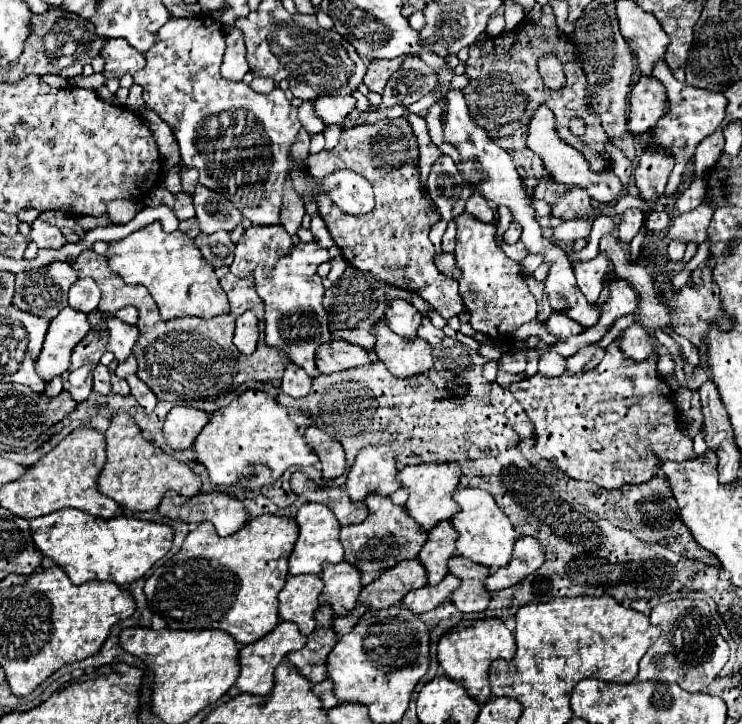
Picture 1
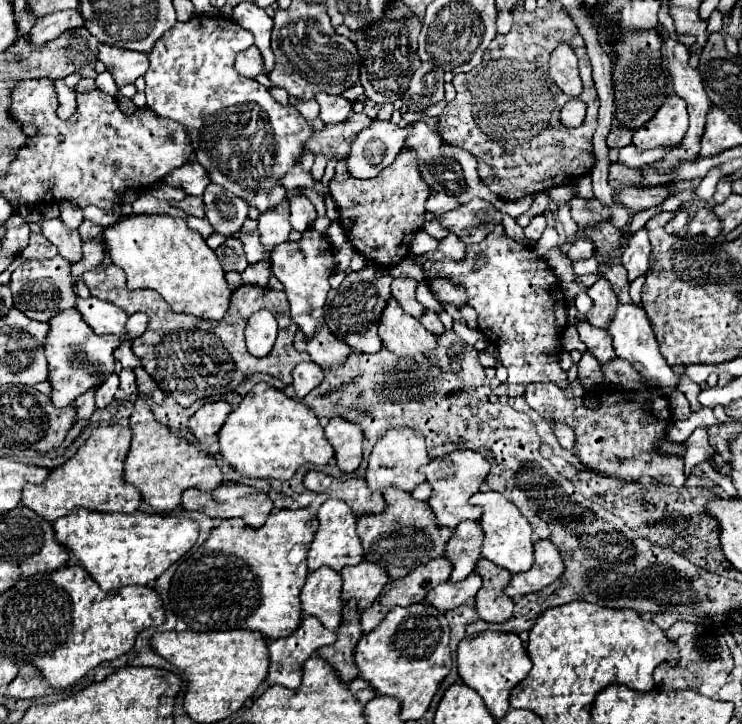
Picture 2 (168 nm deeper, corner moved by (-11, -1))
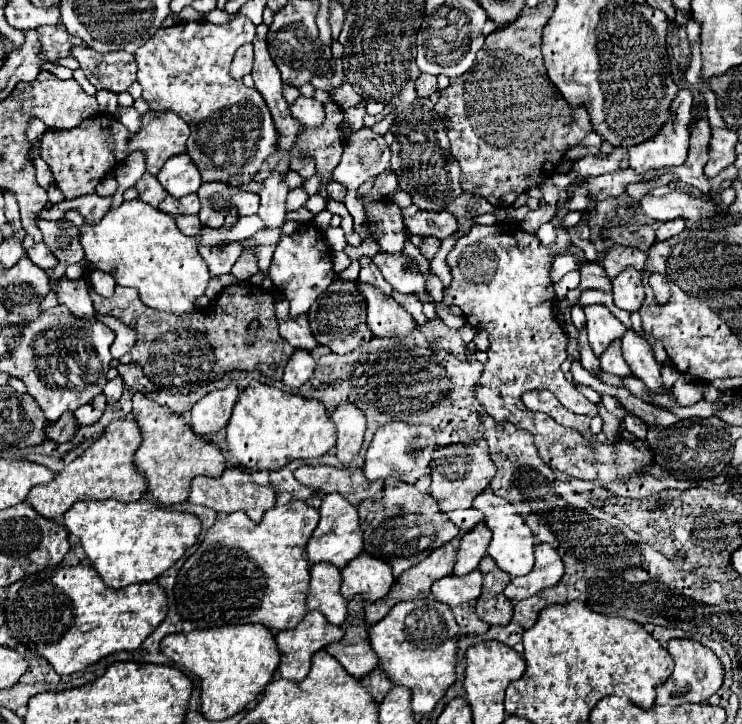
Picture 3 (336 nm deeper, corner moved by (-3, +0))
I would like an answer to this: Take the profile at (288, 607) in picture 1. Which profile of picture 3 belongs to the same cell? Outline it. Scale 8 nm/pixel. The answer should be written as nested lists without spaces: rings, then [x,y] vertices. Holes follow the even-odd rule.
[[[320,562],[310,568],[308,610],[320,610],[330,624],[340,626],[348,616],[348,600],[340,594],[340,570]]]

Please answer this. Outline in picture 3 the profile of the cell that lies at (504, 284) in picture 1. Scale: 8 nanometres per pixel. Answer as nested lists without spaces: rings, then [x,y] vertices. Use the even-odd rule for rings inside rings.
[[[502,222],[498,226],[472,226],[472,230],[462,236],[446,256],[446,264],[452,272],[452,284],[448,290],[444,290],[442,302],[448,306],[458,306],[470,326],[476,330],[488,330],[490,334],[490,360],[484,364],[484,372],[474,384],[476,400],[496,422],[506,420],[516,428],[530,432],[540,448],[540,458],[550,468],[580,480],[598,482],[602,486],[616,480],[624,482],[640,472],[646,472],[652,464],[652,452],[648,448],[636,448],[620,434],[616,434],[612,440],[602,432],[594,434],[592,438],[582,438],[582,434],[576,430],[564,428],[550,416],[530,412],[524,406],[522,394],[536,388],[550,390],[570,412],[590,418],[594,418],[598,412],[596,404],[588,402],[560,372],[560,364],[568,358],[568,336],[556,322],[556,294],[548,272],[554,256],[572,246],[570,234],[556,228],[554,246],[546,248],[540,244],[536,234],[528,234],[516,224],[512,224],[512,236],[508,230],[510,224]],[[586,466],[590,472],[586,472]]]

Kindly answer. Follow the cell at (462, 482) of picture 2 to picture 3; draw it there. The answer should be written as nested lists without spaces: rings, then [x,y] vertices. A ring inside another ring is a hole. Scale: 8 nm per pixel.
[[[448,446],[444,448],[444,456],[432,462],[432,496],[438,500],[438,506],[456,526],[462,526],[462,532],[476,528],[476,524],[484,522],[484,514],[472,508],[472,500],[490,486],[490,480],[496,474],[496,464],[492,462],[486,446]]]

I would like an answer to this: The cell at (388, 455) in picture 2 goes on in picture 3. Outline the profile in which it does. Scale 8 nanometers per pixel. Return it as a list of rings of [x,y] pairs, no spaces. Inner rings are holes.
[[[388,422],[372,438],[372,444],[366,452],[364,474],[368,480],[384,480],[388,476],[400,478],[404,482],[416,484],[416,480],[424,474],[430,474],[432,452],[438,448],[434,428],[422,424],[406,424],[406,422]]]

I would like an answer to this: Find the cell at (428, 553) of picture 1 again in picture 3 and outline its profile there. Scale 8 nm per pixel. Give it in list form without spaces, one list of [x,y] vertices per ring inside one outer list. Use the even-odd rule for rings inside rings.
[[[478,524],[472,532],[466,532],[462,536],[462,544],[458,548],[458,560],[454,566],[454,574],[464,576],[464,574],[476,570],[478,562],[488,554],[486,548],[488,548],[490,540],[492,540],[492,532],[484,524]]]

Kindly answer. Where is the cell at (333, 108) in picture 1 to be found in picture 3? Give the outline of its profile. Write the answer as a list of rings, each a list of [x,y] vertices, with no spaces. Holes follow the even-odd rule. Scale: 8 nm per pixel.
[[[300,96],[294,104],[290,104],[290,114],[302,126],[320,126],[324,122],[324,106],[322,102],[316,102],[314,98]]]

